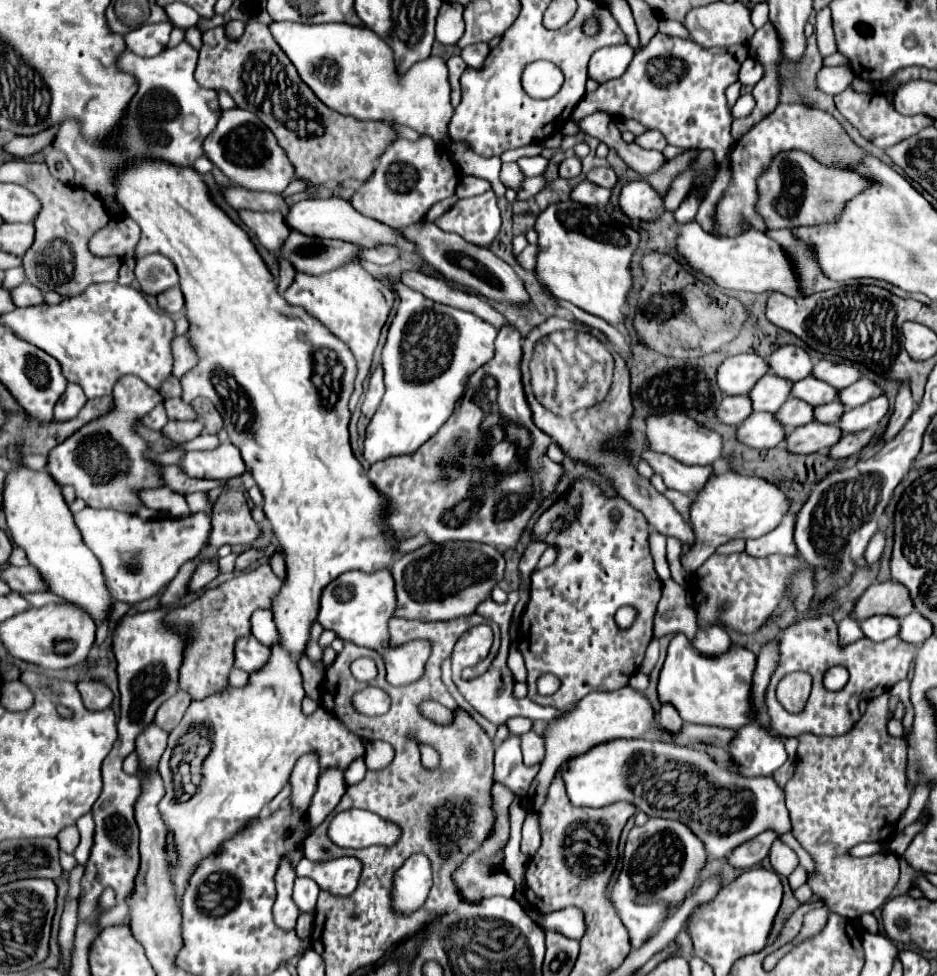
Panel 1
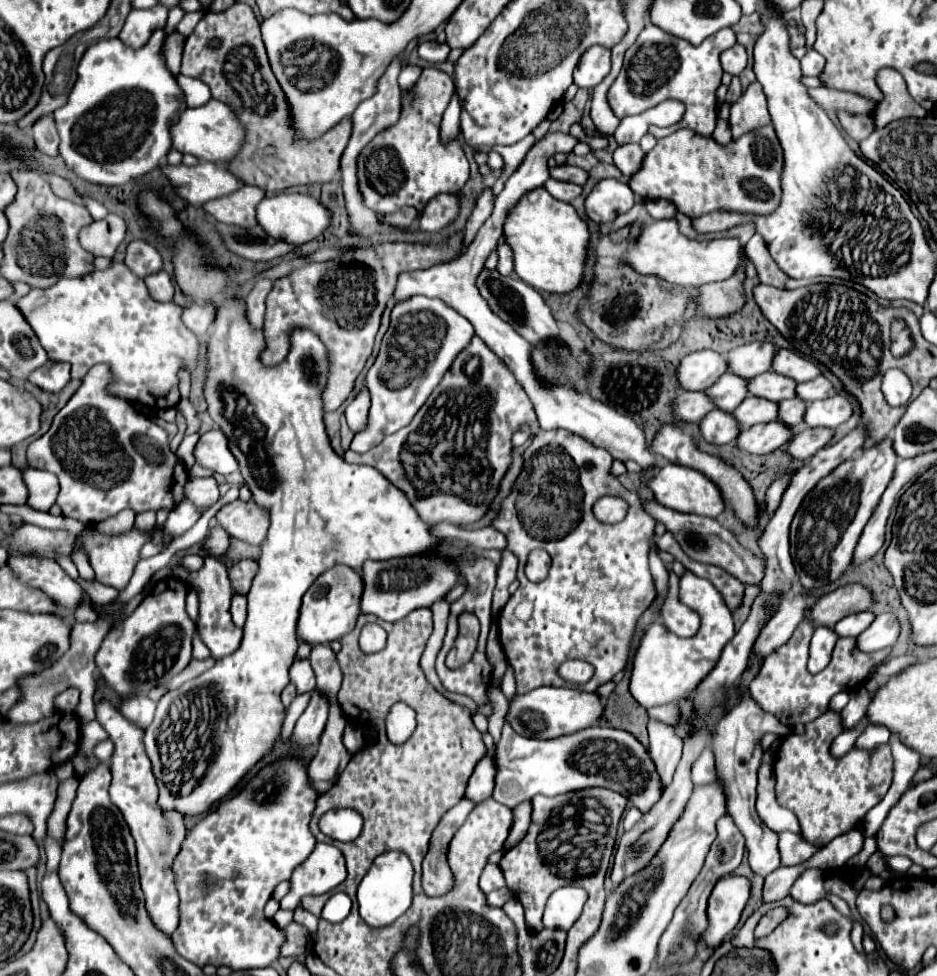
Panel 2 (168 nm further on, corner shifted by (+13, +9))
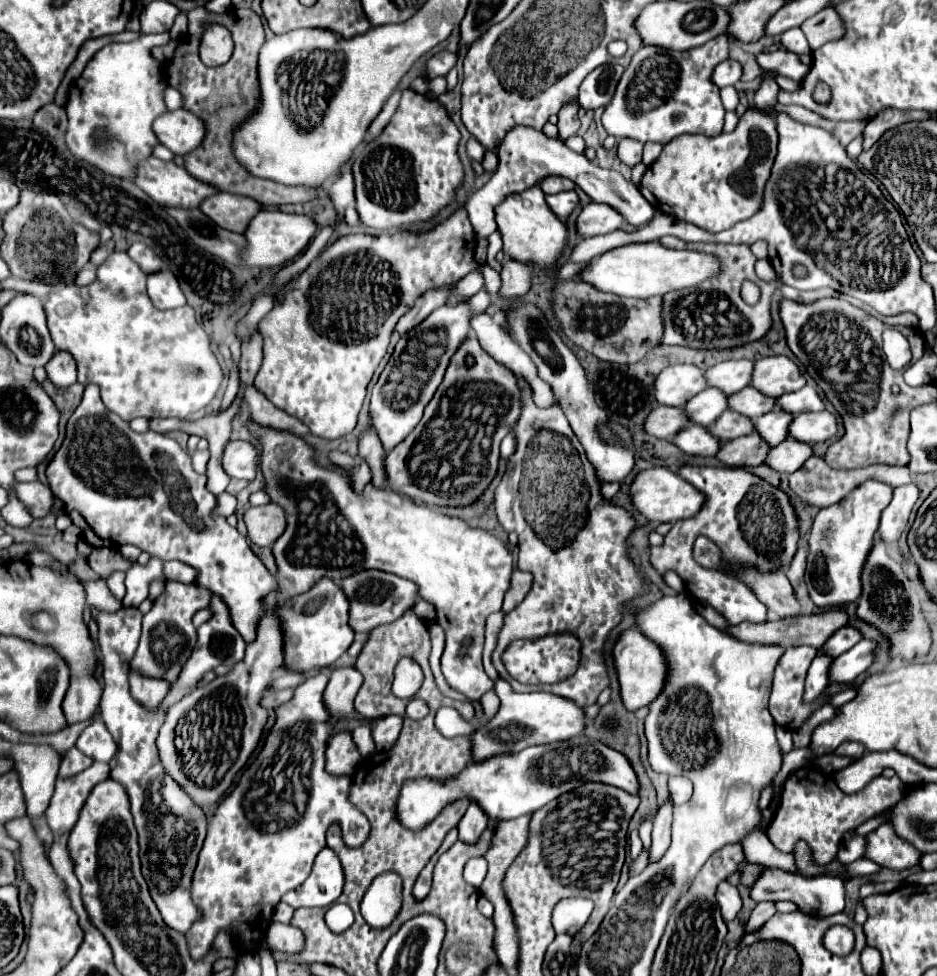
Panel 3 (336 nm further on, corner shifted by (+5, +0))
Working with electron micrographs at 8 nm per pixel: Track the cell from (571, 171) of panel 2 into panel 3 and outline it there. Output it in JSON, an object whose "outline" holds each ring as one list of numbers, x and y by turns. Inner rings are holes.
{"outline":[[548,176,546,180,542,180,540,188,544,190,544,194,558,194,558,192,564,192,564,190,574,190,576,184,572,180,560,178,560,176]]}

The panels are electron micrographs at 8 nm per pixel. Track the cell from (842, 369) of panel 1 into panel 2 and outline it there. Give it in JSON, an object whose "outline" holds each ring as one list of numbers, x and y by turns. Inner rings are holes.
{"outline":[[778,349,772,359,772,371,778,375,786,375,794,379,796,383,800,381,810,381,820,375,820,365,812,359,800,357,798,353,790,349]]}

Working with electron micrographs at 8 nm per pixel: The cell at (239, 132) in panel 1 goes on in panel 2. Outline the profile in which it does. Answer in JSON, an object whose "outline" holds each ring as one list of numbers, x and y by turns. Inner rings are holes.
{"outline":[[210,99,202,107,184,109,178,121,170,125,170,137,172,137,172,147,180,153,192,153,194,157,200,157,212,163,226,163,240,151,244,143,244,127,236,119,230,107]]}

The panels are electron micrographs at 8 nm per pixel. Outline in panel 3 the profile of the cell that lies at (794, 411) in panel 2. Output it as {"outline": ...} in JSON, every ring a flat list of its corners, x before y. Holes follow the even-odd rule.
{"outline":[[780,408,778,410,772,410,760,418,754,420,756,424,756,432,768,442,768,444,780,444,782,440,788,438,788,432,790,432,790,418,794,418,794,414,788,414,788,412,782,412]]}

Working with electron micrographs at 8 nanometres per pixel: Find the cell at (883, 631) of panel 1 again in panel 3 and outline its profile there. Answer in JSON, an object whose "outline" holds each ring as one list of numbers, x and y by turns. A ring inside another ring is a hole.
{"outline":[[844,626,842,630,834,632,828,642,822,646,822,652,826,652,828,656,840,656,842,652,848,652,848,648,852,648,854,644,858,644,858,640,862,640,862,632,858,628,852,626]]}

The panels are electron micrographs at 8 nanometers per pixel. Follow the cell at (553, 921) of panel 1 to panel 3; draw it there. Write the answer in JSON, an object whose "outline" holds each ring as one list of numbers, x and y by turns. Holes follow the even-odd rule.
{"outline":[[564,898,554,906,552,926,556,934,576,936,590,918,594,902,588,898]]}

